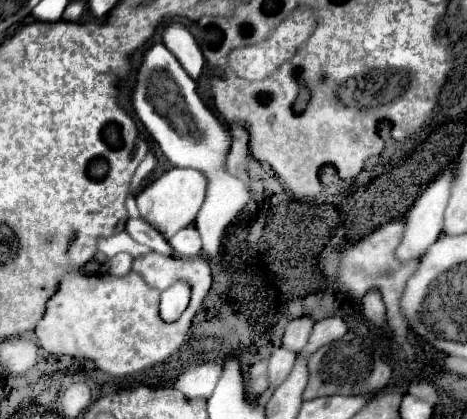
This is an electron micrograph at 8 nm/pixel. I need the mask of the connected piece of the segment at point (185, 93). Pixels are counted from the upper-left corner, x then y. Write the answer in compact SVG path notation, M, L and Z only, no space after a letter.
M136 84L132 104L136 116L142 120L150 136L158 142L162 154L172 166L194 168L204 174L208 182L206 202L202 204L194 226L202 236L204 254L208 258L214 258L220 248L220 240L226 226L236 218L236 214L246 206L250 198L250 192L244 190L244 184L226 170L226 156L232 146L232 134L200 100L196 84Z

